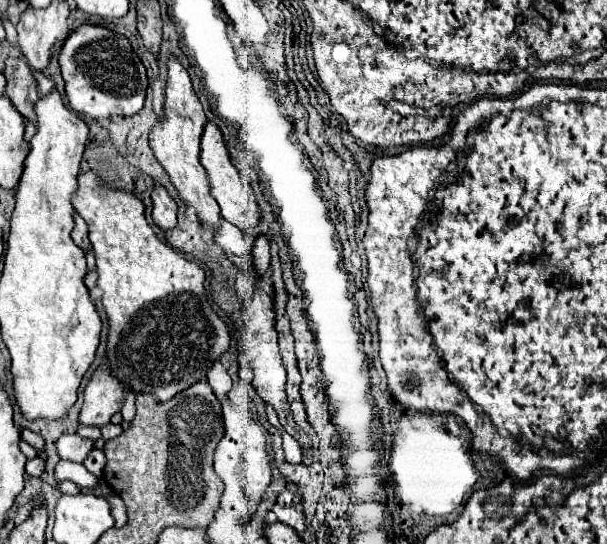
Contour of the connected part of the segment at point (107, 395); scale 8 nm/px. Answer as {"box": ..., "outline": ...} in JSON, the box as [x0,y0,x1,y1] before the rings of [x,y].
{"box":[80,368,128,426],"outline":[[[96,368],[84,388],[84,406],[80,412],[80,424],[104,426],[120,412],[128,388],[112,376],[108,368]]]}

